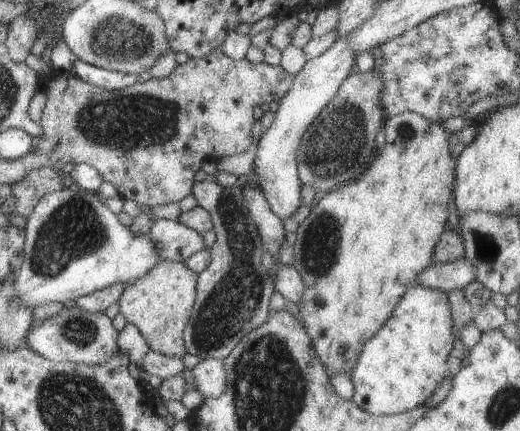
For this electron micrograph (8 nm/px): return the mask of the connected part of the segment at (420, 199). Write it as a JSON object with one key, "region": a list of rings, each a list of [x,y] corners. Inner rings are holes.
{"region":[[[404,111],[394,116],[386,116],[382,129],[386,132],[386,141],[382,145],[380,153],[374,155],[370,167],[360,177],[348,181],[331,192],[324,194],[320,201],[316,202],[296,231],[296,244],[293,246],[295,261],[293,267],[300,273],[305,286],[305,296],[298,303],[301,316],[304,321],[305,331],[312,337],[316,354],[320,357],[322,365],[330,371],[330,377],[338,371],[344,371],[352,375],[356,369],[356,361],[362,352],[364,345],[382,328],[382,325],[390,318],[392,311],[396,308],[400,297],[412,286],[416,285],[416,277],[424,268],[433,262],[435,244],[438,243],[442,233],[445,231],[449,217],[448,209],[457,171],[458,159],[452,156],[449,149],[450,133],[442,124],[436,124],[427,120],[422,115],[410,111]]]}

